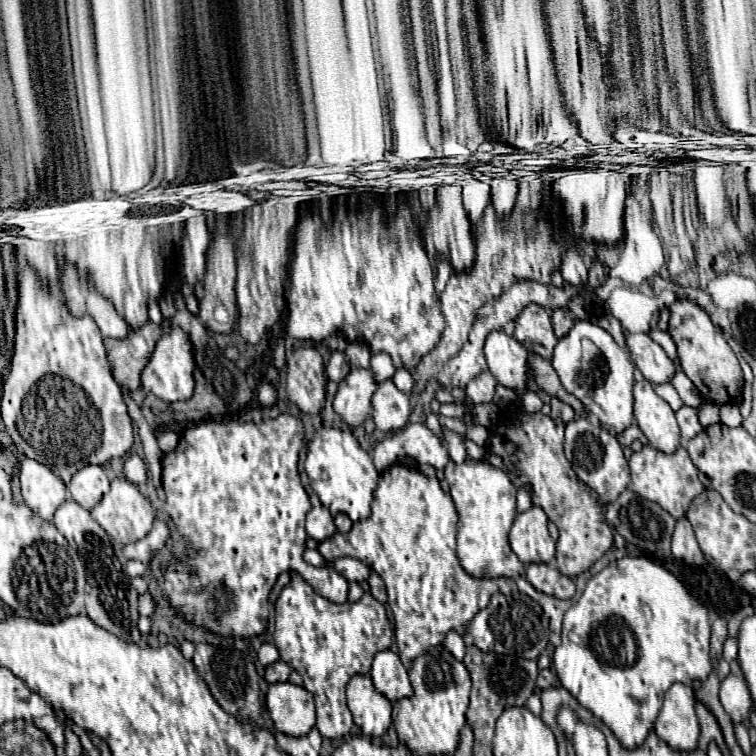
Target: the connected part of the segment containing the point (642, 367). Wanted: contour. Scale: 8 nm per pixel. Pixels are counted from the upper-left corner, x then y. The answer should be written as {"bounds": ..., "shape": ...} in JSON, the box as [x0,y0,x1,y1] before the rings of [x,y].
{"bounds":[625,331,677,383],"shape":[[[625,331],[625,347],[633,365],[651,383],[667,383],[677,365],[665,355],[665,351],[649,337],[649,333]]]}

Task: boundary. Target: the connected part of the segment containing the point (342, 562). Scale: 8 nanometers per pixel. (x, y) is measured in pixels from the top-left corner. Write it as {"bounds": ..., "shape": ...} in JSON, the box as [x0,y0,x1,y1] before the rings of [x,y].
{"bounds":[333,557,369,583],"shape":[[[341,557],[333,561],[333,569],[343,575],[347,581],[357,581],[363,583],[369,577],[369,567],[365,563],[361,563],[359,559],[353,557]]]}

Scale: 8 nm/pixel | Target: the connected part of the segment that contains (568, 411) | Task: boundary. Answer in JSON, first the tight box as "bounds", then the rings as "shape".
{"bounds":[551,397,575,425],"shape":[[[551,397],[551,415],[553,415],[553,419],[559,419],[563,425],[569,423],[569,419],[575,419],[573,407],[563,403],[559,397]]]}

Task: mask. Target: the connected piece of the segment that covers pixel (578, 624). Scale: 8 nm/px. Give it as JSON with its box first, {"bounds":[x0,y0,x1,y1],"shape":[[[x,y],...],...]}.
{"bounds":[553,557,713,749],"shape":[[[623,557],[593,575],[579,601],[565,613],[561,645],[555,649],[553,665],[561,685],[581,707],[599,717],[621,739],[623,747],[633,749],[645,741],[665,691],[675,681],[685,685],[691,685],[693,679],[705,681],[713,670],[709,663],[709,633],[707,609],[685,591],[675,575],[645,557]]]}

